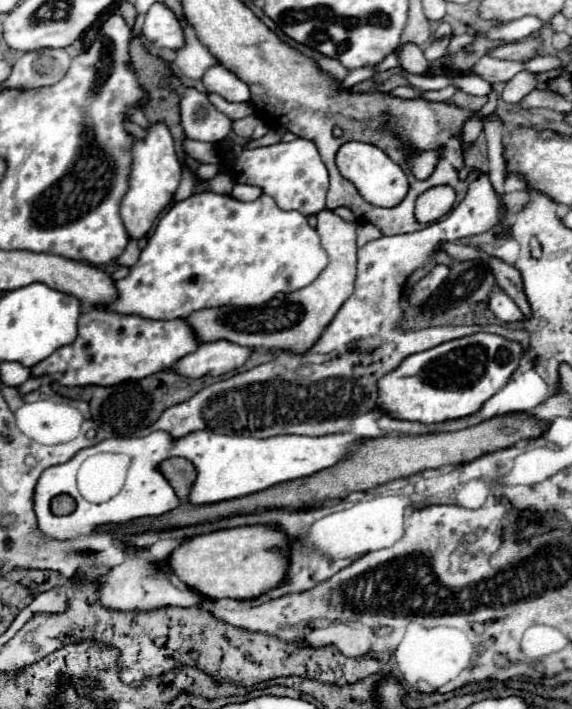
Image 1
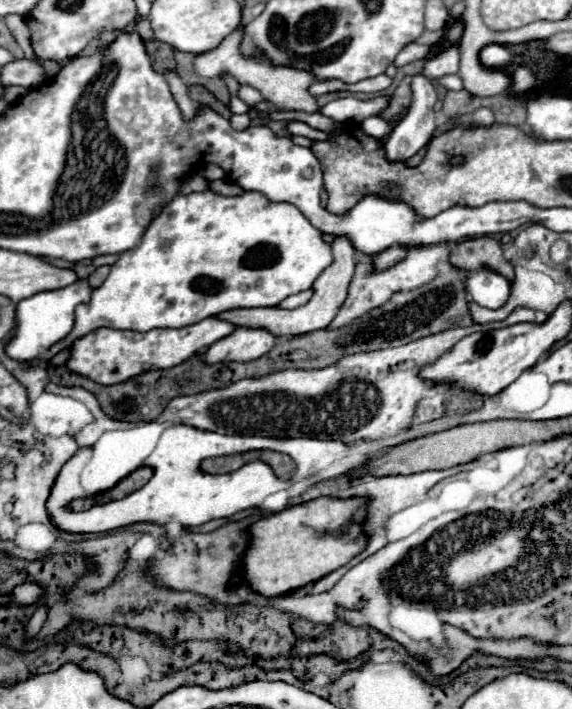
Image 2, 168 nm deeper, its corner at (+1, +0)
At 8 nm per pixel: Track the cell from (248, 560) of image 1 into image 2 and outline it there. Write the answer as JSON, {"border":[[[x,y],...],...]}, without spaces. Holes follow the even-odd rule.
{"border":[[[315,498],[311,502],[289,506],[273,516],[257,520],[249,534],[251,544],[245,552],[245,580],[253,586],[253,590],[265,594],[265,596],[279,596],[289,594],[297,588],[307,586],[309,582],[315,582],[329,572],[337,570],[339,566],[347,564],[351,558],[361,554],[367,548],[369,536],[363,530],[365,518],[367,518],[367,498]]]}

